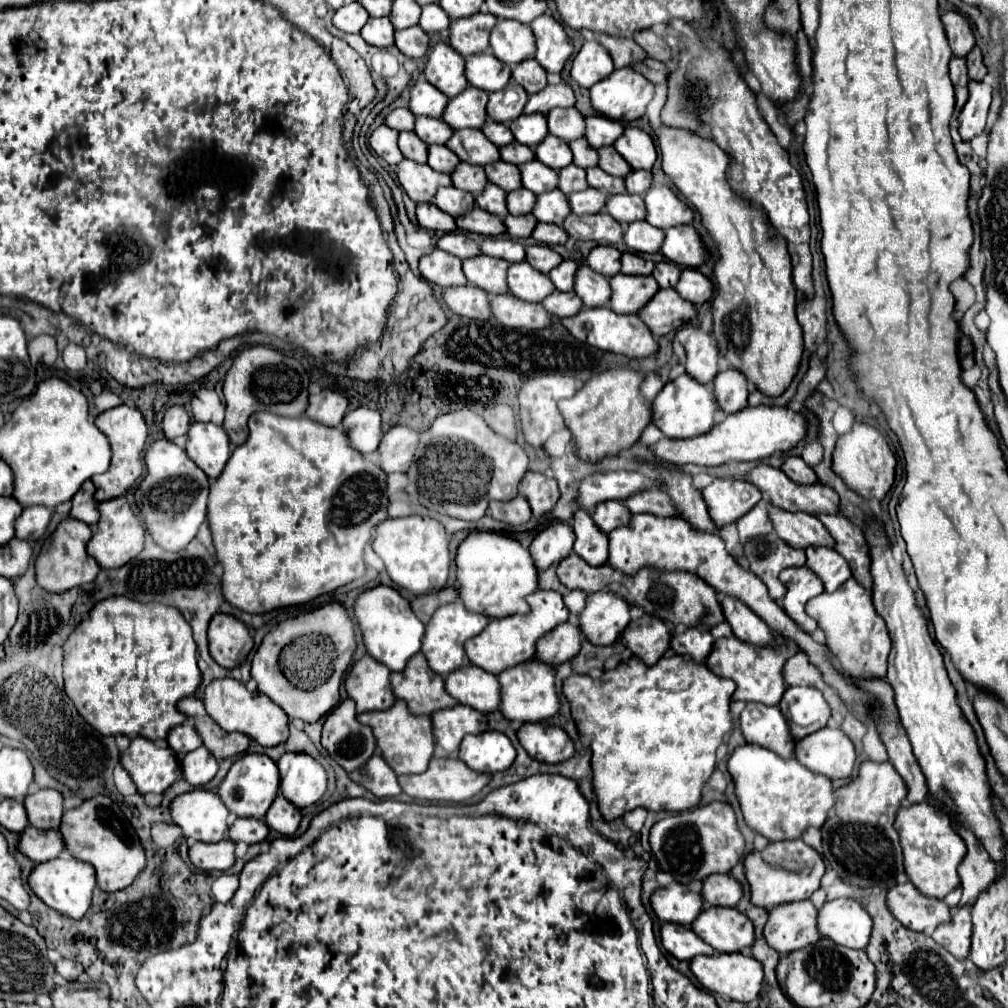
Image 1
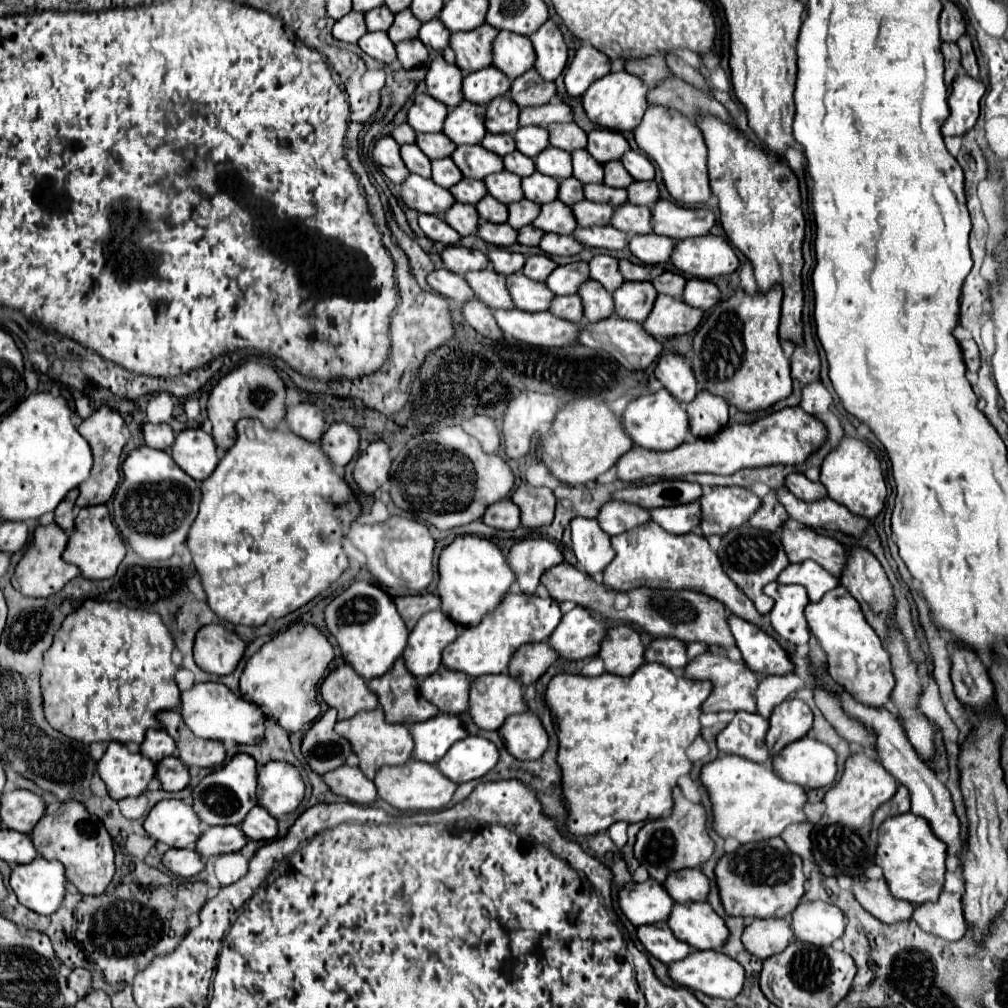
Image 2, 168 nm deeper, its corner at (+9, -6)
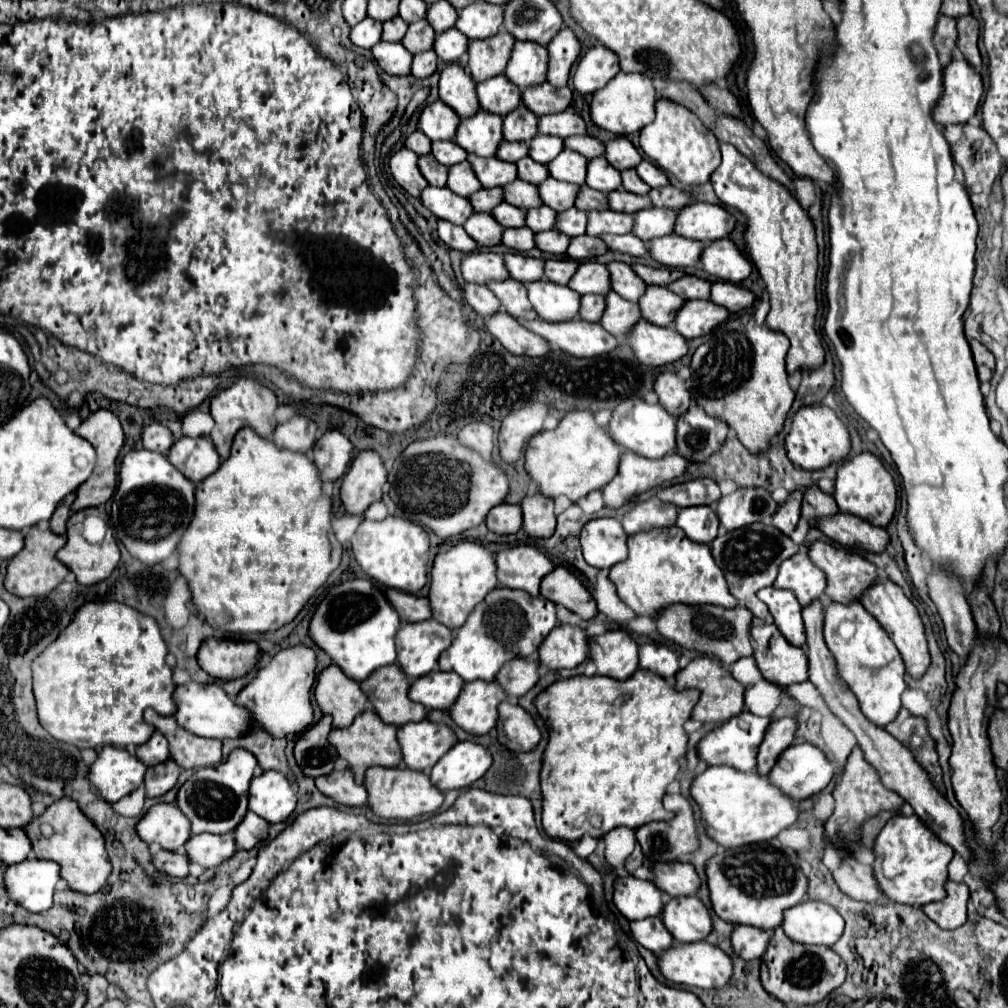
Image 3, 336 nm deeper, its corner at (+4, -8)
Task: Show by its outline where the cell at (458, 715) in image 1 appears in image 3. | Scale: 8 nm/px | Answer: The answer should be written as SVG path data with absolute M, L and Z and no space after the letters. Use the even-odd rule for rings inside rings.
M430 720L408 722L398 728L398 744L404 764L412 770L430 772L432 766L452 748L454 732Z

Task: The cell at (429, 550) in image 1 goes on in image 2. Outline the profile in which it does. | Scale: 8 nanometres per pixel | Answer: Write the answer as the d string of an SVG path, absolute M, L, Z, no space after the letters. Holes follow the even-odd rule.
M391 516L381 524L353 522L347 538L367 556L367 566L381 586L405 590L409 594L421 594L431 584L435 540L425 524L403 516Z

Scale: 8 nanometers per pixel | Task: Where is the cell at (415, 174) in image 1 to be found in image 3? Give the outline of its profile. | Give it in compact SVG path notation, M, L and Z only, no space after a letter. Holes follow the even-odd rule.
M428 186L420 200L424 202L424 206L428 210L432 210L440 220L448 220L452 224L464 224L464 220L468 220L468 216L472 216L474 208L470 204L468 198L456 196L450 188L436 188L436 186Z

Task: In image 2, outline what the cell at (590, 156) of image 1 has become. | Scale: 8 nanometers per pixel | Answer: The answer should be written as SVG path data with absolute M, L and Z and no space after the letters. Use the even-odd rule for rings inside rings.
M573 150L571 158L573 158L573 176L577 180L581 180L583 184L603 182L603 166L595 162L591 154L587 154L585 150Z

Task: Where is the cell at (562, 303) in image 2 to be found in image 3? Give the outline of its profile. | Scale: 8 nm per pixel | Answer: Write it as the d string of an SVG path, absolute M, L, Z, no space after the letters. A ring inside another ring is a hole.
M596 294L582 296L580 318L588 320L588 322L600 322L602 314L604 314L604 296L596 296Z

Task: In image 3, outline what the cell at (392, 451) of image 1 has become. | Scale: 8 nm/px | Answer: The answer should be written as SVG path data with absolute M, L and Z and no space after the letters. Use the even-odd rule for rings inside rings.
M372 450L360 452L352 460L340 486L340 500L346 512L362 514L372 502L378 502L382 498L386 474L388 472L382 464L382 458L376 452Z

